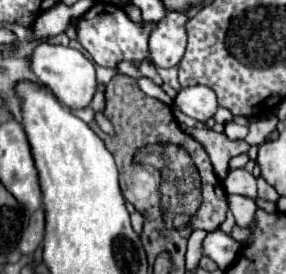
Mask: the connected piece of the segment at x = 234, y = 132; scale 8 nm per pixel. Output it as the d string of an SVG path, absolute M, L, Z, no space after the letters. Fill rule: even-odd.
M227 123L225 125L225 135L231 139L231 141L235 141L235 139L245 139L245 135L247 135L247 127L243 127L243 125L237 125L237 123Z

